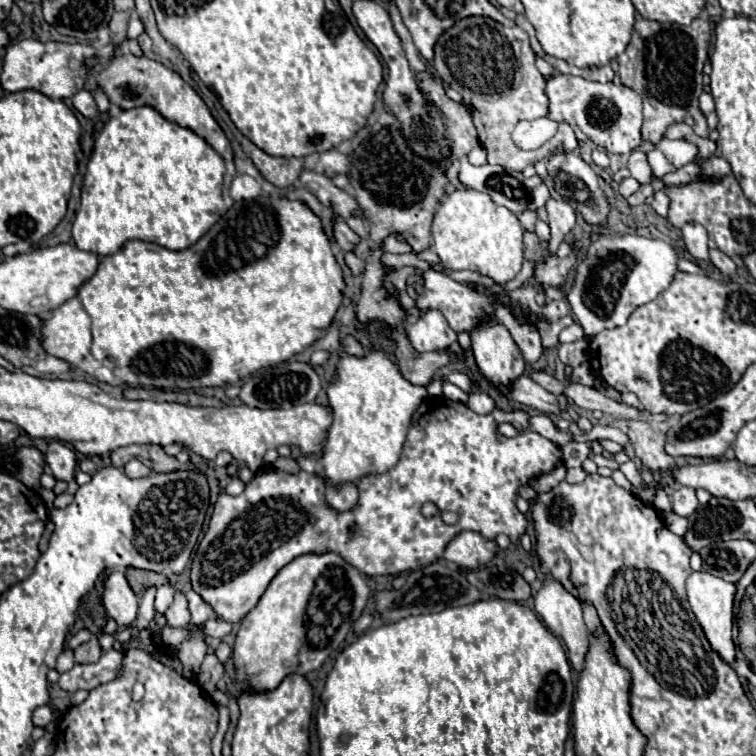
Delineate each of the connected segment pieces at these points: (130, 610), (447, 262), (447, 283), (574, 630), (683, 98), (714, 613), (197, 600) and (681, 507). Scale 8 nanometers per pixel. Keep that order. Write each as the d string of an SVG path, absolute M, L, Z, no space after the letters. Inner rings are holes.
M113 572L105 580L103 604L107 608L107 614L117 622L119 628L127 628L133 624L137 616L137 596L123 572Z
M461 188L451 192L437 208L433 218L433 240L435 252L439 254L445 268L451 270L473 270L493 278L499 284L513 280L523 264L523 234L517 214L491 200L491 196L473 188Z
M427 268L427 270L423 270L421 278L423 278L423 282L425 282L425 284L423 284L425 290L423 290L421 294L417 294L417 298L415 298L417 308L419 308L419 310L427 310L427 308L437 308L437 310L441 310L443 316L447 318L449 326L451 326L455 332L461 332L461 330L467 330L467 332L469 332L485 314L493 314L491 298L487 298L487 296L471 290L471 288L465 286L465 284L459 284L459 282L451 280L451 278L445 276L443 272L437 272L437 270L433 270L433 268Z
M545 578L541 590L535 594L535 612L541 616L541 620L545 622L545 626L559 636L565 646L567 646L567 656L571 666L579 672L583 668L583 660L585 660L585 652L589 648L589 630L583 622L583 612L581 612L581 604L579 600L563 588L563 584L555 578Z
M637 18L631 42L627 46L627 54L621 54L619 60L619 76L625 86L633 84L633 90L643 96L643 138L651 144L657 144L663 138L663 132L673 122L687 122L695 130L697 136L709 136L709 128L705 116L699 110L699 94L703 92L703 64L709 56L709 40L711 28L707 20L695 18L691 26L663 26L659 22L651 22L647 18Z
M693 572L687 578L687 596L691 610L701 624L707 640L711 642L711 648L719 652L719 656L727 662L733 664L735 660L735 644L731 638L731 628L733 628L733 598L735 598L735 584L725 582L723 578L711 576L709 572Z
M189 590L185 596L189 600L189 612L191 612L191 622L193 624L201 624L201 622L207 622L207 620L215 618L215 610L197 592Z
M681 486L675 490L675 494L671 496L671 504L673 504L673 512L679 516L685 516L685 518L691 516L699 506L695 490L687 488L687 486Z

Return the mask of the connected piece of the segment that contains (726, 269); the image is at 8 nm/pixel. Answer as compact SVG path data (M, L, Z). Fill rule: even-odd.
M711 250L711 262L713 262L725 276L733 276L735 270L737 270L735 262L733 262L727 254L723 254L721 250Z

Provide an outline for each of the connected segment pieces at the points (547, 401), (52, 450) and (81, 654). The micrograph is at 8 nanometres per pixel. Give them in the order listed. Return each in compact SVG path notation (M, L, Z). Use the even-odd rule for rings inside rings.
M519 376L517 380L513 380L511 388L505 390L505 394L509 400L535 408L543 414L559 414L561 412L557 398L553 394L549 394L547 390L543 390L539 384L535 384L527 376Z
M55 440L55 442L49 442L49 448L47 448L45 456L47 456L47 464L51 468L51 474L57 480L71 482L75 478L77 460L75 460L75 452L71 448L67 448L59 440Z
M93 636L89 642L81 644L75 650L75 662L95 662L99 660L99 656L101 656L101 646L99 646L97 636Z

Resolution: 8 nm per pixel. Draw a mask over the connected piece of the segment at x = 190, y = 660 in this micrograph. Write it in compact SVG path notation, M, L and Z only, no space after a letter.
M199 632L197 636L185 640L179 650L177 650L177 658L181 660L181 664L191 670L191 672L199 672L201 662L207 654L207 642L205 642L205 632Z

